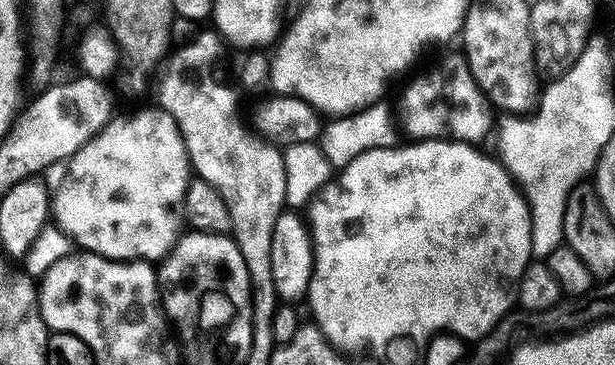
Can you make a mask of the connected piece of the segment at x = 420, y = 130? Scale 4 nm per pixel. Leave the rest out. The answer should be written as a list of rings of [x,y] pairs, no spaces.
[[[457,55],[444,57],[439,64],[432,65],[427,72],[407,82],[398,100],[398,110],[396,106],[396,124],[410,135],[411,141],[442,142],[449,138],[478,146],[489,132],[491,135],[495,131],[495,109],[478,85],[465,55]]]

